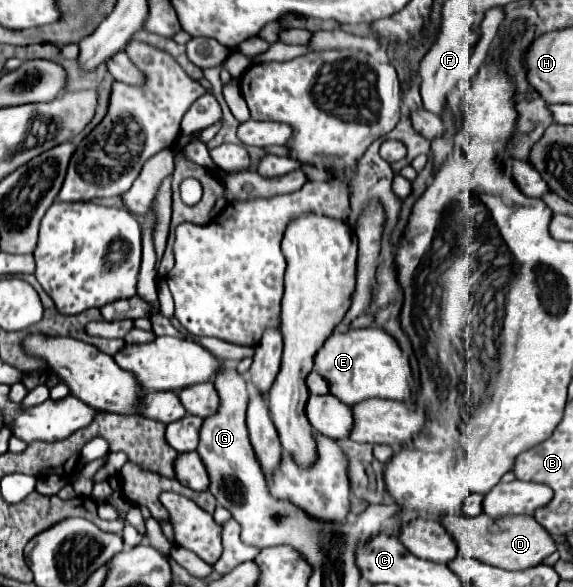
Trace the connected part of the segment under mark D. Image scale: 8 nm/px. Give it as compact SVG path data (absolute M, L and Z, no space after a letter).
M486 514L468 518L468 516L444 516L440 518L440 524L456 538L460 556L470 556L476 558L484 564L504 568L504 570L526 570L538 566L548 554L556 550L554 538L544 530L534 518L500 518L496 522L494 518L488 518Z

